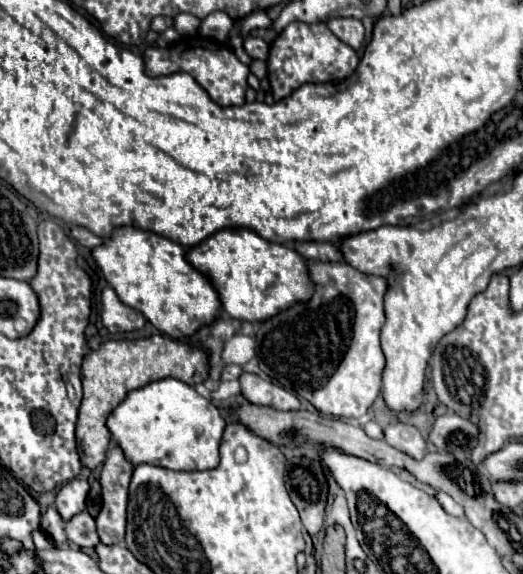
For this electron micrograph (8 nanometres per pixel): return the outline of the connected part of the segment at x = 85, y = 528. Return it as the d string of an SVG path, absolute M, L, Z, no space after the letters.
M80 512L66 522L66 538L80 548L94 548L98 544L96 524L90 514Z

